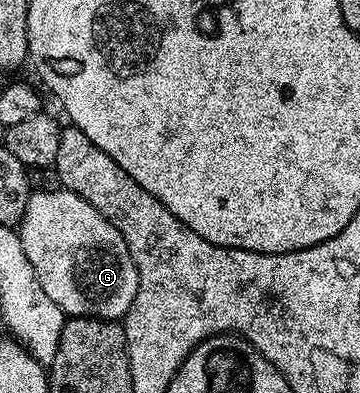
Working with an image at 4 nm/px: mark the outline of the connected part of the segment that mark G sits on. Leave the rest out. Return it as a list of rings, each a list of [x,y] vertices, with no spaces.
[[[61,188],[56,191],[34,191],[26,203],[18,232],[22,247],[34,266],[34,275],[42,283],[42,291],[68,317],[95,317],[97,321],[119,322],[130,311],[134,295],[138,295],[138,269],[130,255],[126,239],[100,212],[82,195]]]

